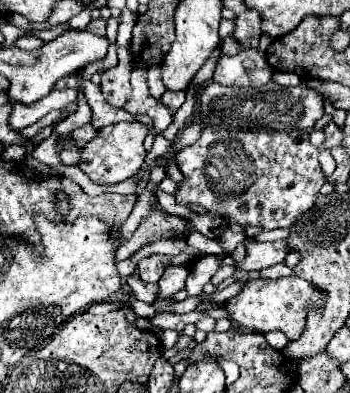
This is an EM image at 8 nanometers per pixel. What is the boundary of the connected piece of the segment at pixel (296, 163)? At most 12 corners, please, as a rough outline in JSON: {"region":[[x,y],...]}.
{"region":[[206,127],[176,203],[288,229],[328,181],[306,131]]}

